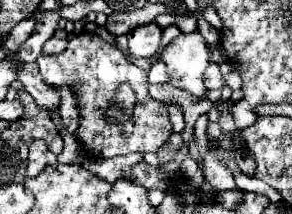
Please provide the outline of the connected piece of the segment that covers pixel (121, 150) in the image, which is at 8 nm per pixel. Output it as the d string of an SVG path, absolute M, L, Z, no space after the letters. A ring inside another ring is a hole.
M79 34L69 40L65 52L57 56L39 56L37 58L39 72L43 80L53 86L71 86L79 94L79 110L81 120L77 128L77 140L83 144L83 150L91 158L113 158L131 152L155 152L173 132L165 104L153 100L147 92L147 72L127 62L119 48L111 46L97 34ZM127 82L137 94L137 106L133 108L131 120L123 124L111 124L105 118L105 112L113 104L113 94L119 84Z

